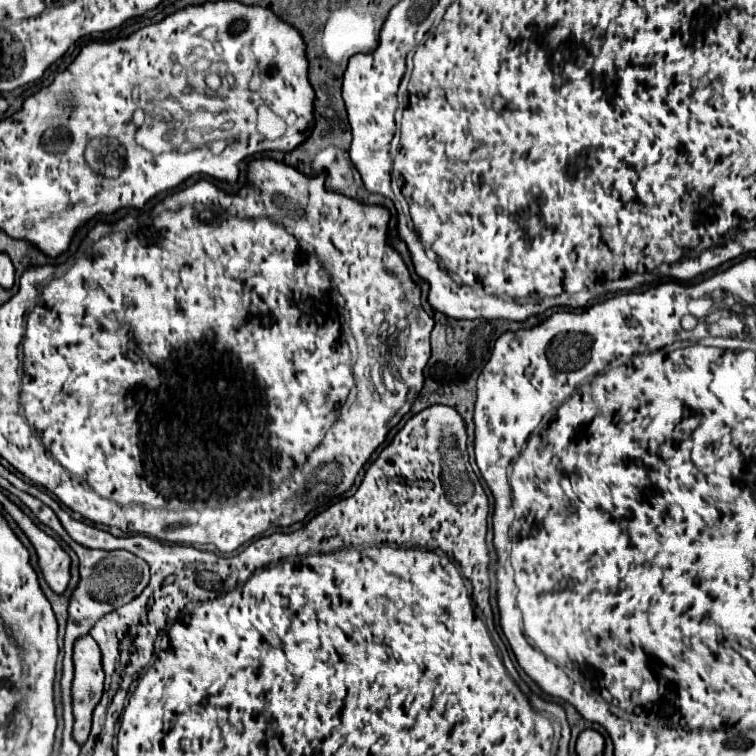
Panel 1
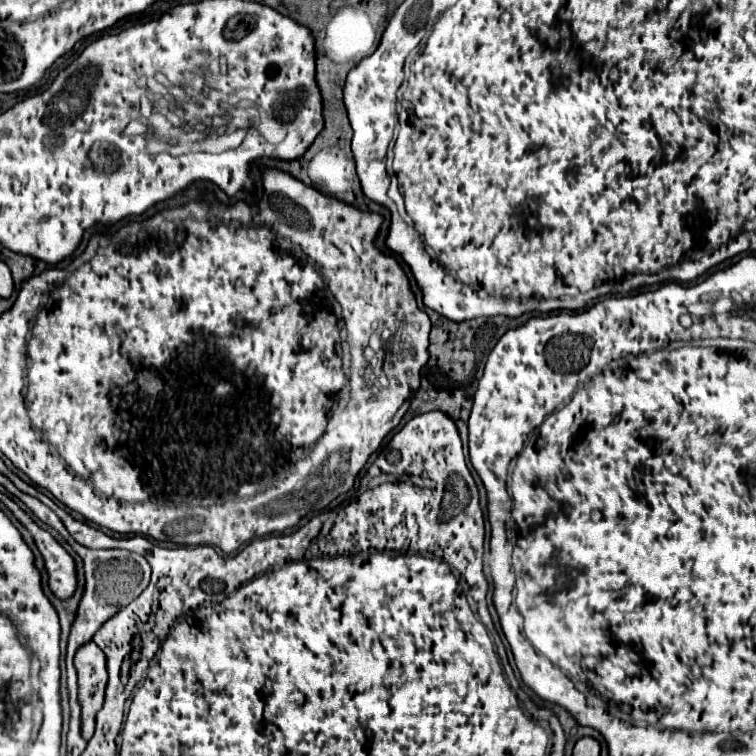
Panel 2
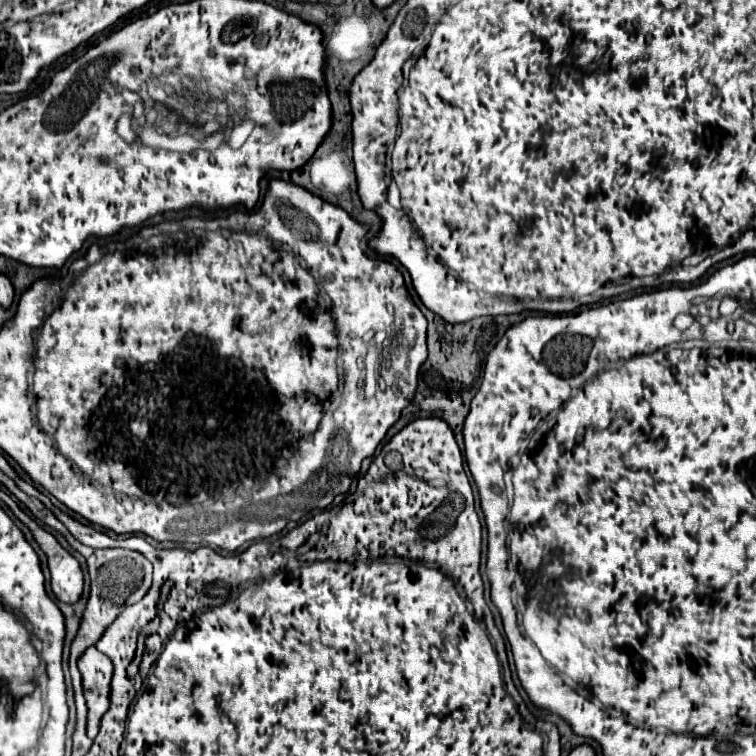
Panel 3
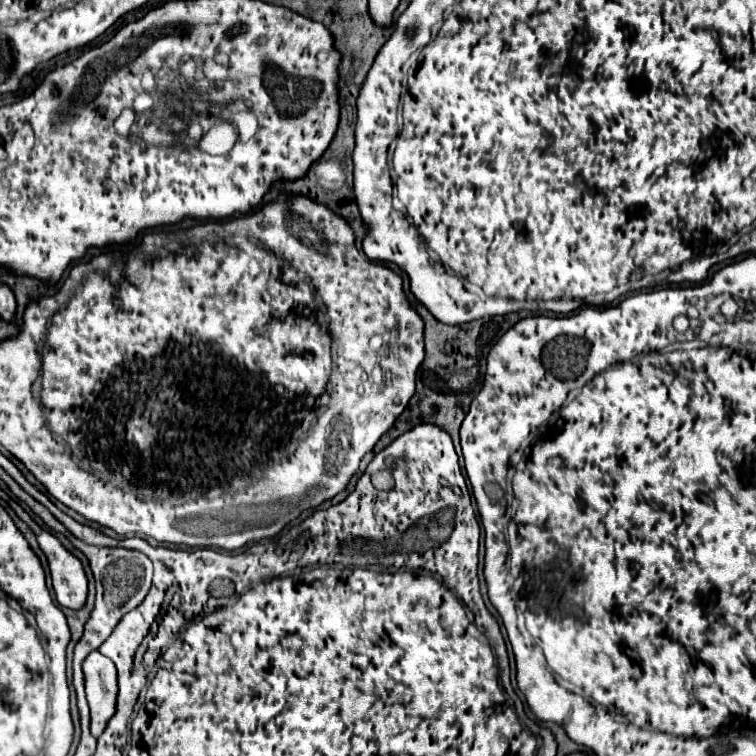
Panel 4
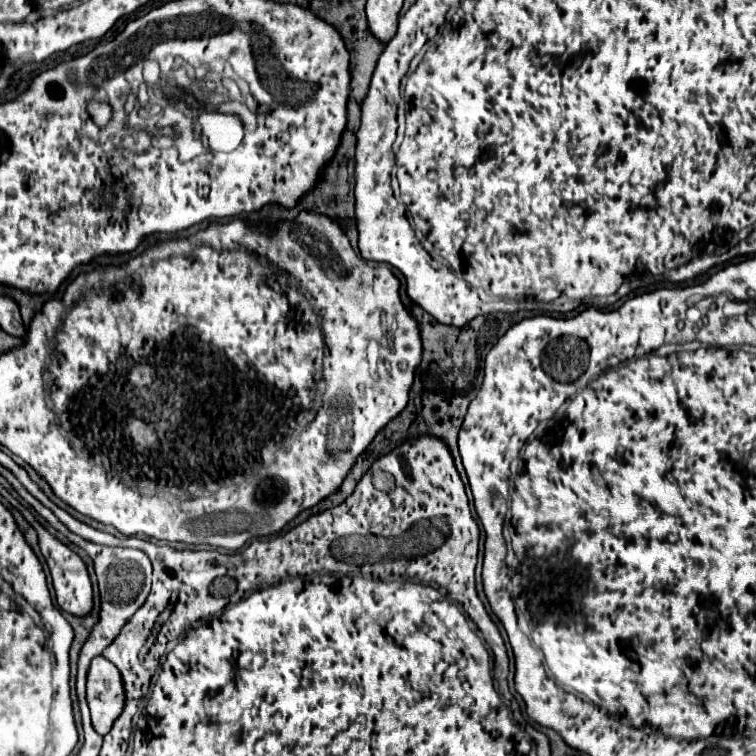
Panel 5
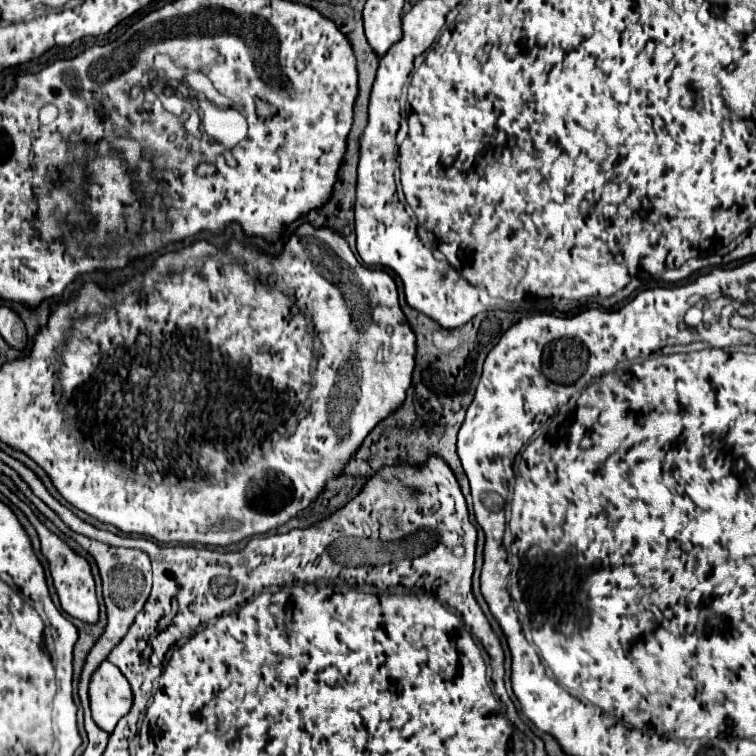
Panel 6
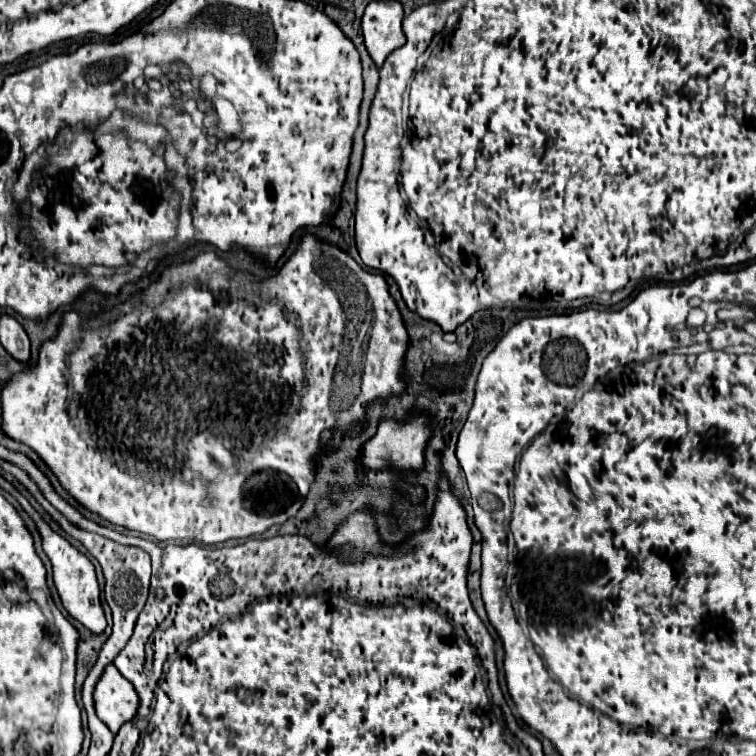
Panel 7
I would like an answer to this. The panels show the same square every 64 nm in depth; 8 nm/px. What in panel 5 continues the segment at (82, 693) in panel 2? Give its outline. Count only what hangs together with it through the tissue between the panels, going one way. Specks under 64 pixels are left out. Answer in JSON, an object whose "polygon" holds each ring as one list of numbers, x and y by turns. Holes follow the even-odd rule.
{"polygon":[[96,656,88,668,86,696,94,730,104,736,124,708,124,686,118,668,104,656]]}

